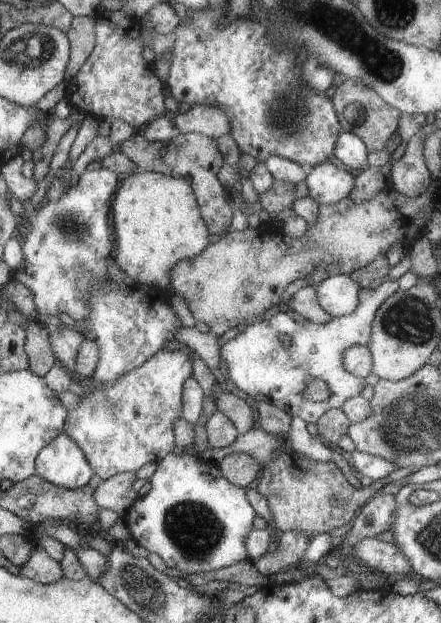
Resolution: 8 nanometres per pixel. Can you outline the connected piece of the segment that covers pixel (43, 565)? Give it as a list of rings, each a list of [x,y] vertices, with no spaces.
[[[33,546],[33,553],[30,553],[28,561],[16,572],[43,585],[56,583],[63,577],[60,562],[49,557],[44,549],[37,546]]]

